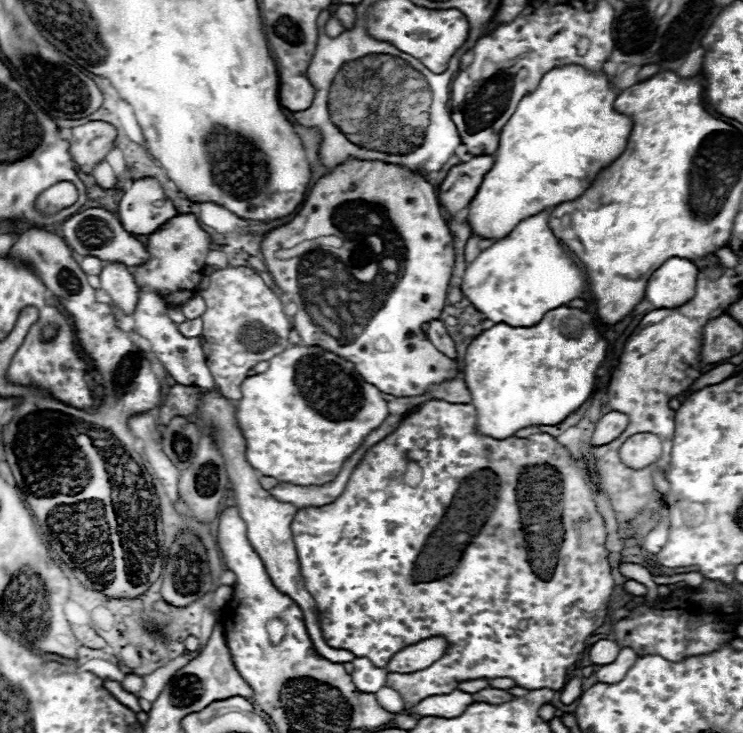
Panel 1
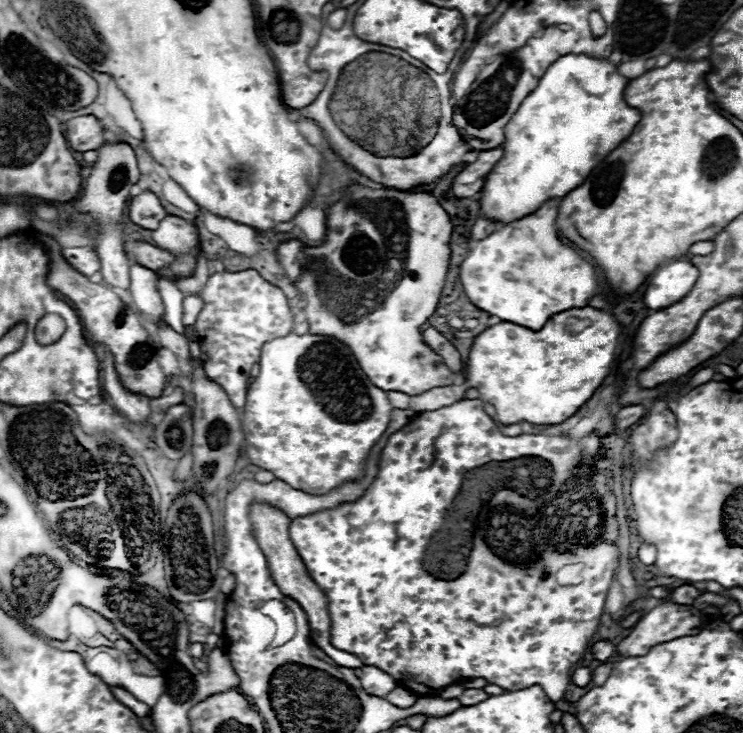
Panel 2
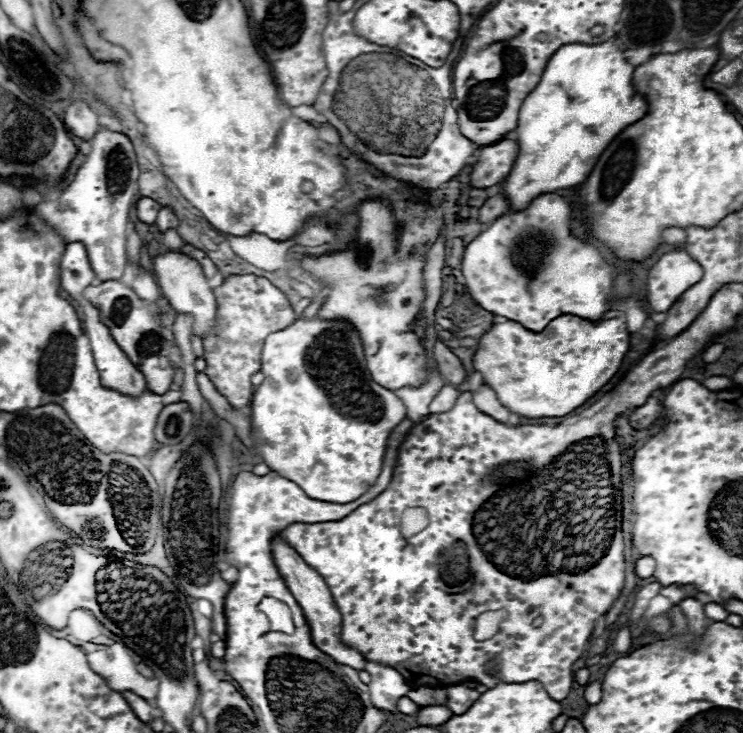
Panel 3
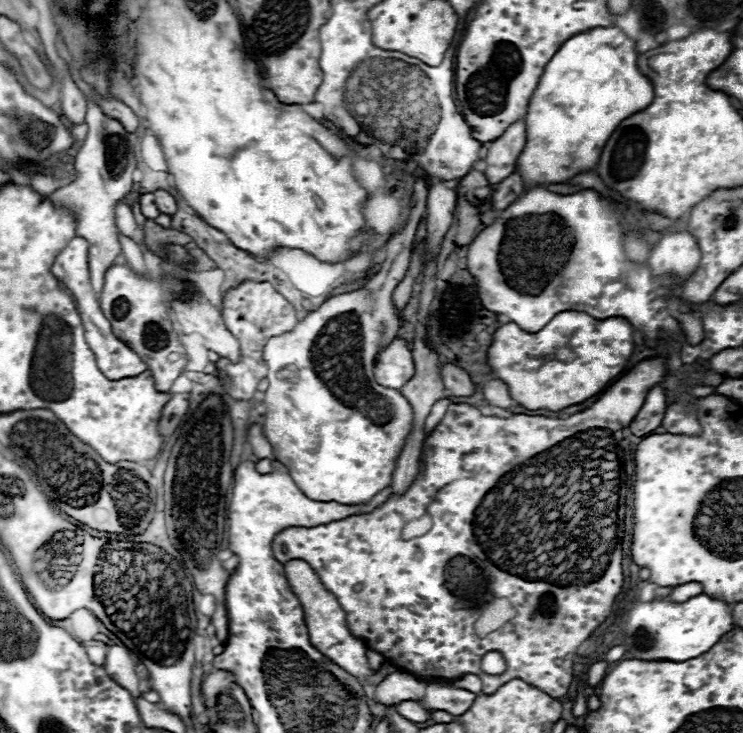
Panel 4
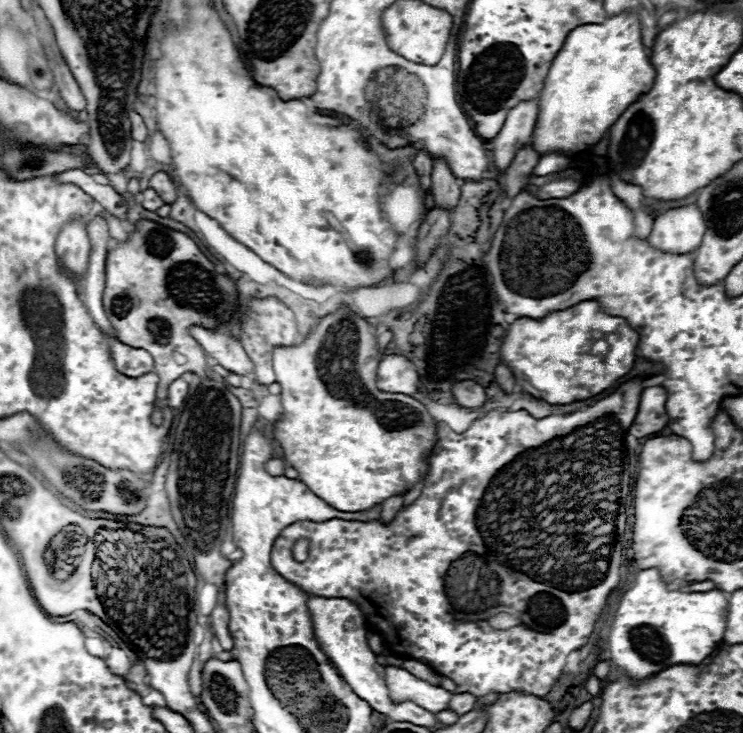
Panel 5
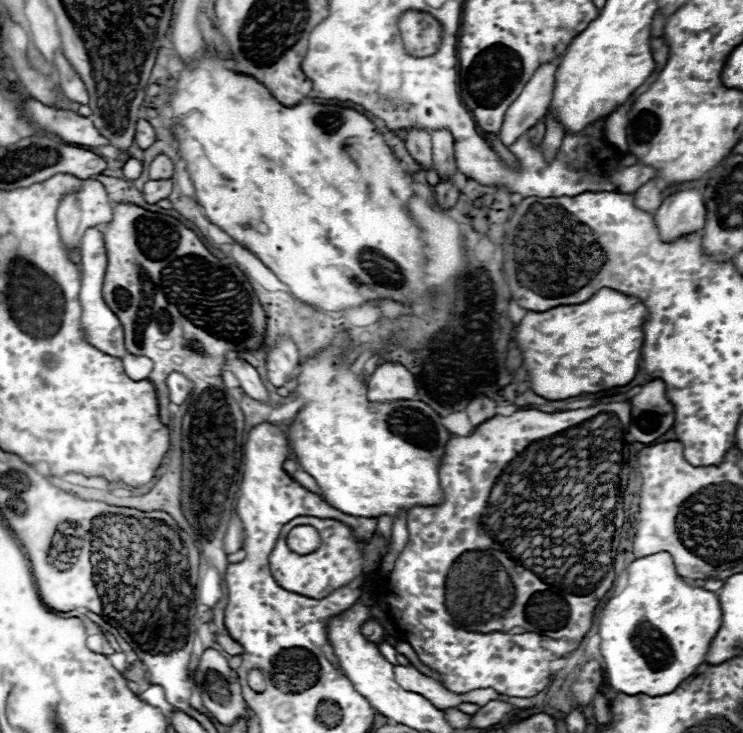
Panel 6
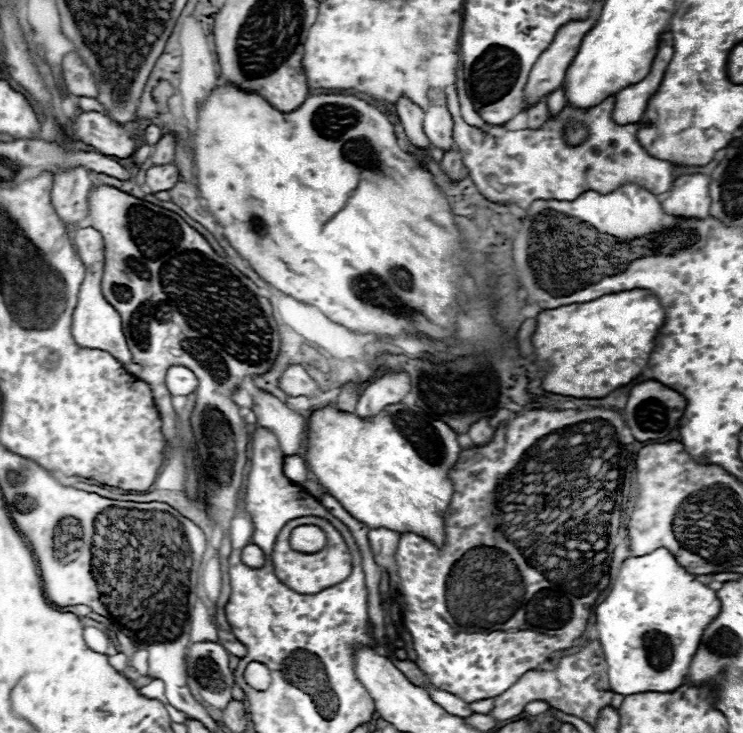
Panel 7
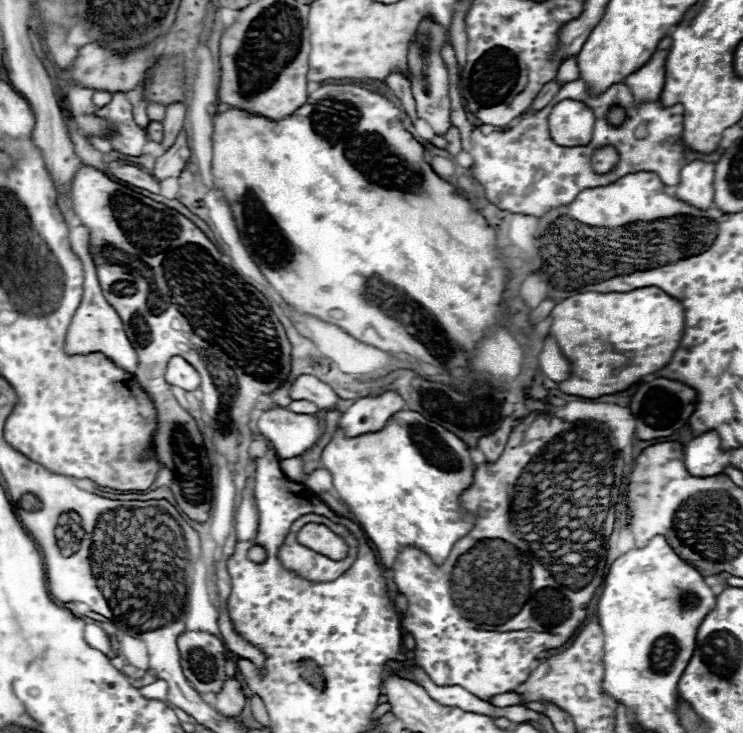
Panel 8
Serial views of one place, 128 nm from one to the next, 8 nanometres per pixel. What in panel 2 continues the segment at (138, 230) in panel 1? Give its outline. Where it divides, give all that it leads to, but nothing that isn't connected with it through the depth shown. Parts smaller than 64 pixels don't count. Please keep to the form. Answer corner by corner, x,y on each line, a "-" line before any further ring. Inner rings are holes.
142,192
142,194
134,196
128,204
130,222
134,222
142,228
156,230
164,216
166,216
166,210
162,208
156,194
152,194
152,192

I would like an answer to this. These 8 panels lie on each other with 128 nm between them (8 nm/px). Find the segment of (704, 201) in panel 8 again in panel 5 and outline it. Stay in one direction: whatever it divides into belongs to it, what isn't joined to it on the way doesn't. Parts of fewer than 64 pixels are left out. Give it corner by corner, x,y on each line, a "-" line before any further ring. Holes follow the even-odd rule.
696,204
670,208
656,216
652,224
650,244
668,254
694,252
704,236
704,218

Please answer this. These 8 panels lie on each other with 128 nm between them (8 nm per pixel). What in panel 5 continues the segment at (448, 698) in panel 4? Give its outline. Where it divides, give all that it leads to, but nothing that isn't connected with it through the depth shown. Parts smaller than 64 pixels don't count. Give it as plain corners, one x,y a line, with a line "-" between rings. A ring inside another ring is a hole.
454,694
450,700
450,710
454,710
456,714
464,714
476,708
476,698
472,694

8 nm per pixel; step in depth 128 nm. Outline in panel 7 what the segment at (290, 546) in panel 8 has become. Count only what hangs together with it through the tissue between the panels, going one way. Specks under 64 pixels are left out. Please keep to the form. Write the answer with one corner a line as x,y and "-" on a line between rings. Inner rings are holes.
302,516
302,518
296,518
296,520
290,520
276,544
274,544
274,552
272,552
272,562
274,562
274,570
276,570
276,576
286,584
290,586
292,590
296,592
304,592
304,594
314,594
314,592
320,592
328,586
334,586
338,582
342,582
344,578
348,578
348,574
352,572
352,558
350,558
350,550
342,538
342,534
324,518
318,518
318,516
-
302,524
316,524
320,526
326,536
328,536
328,546
316,554
304,554
304,552
296,552
290,548
290,534
296,526
302,526

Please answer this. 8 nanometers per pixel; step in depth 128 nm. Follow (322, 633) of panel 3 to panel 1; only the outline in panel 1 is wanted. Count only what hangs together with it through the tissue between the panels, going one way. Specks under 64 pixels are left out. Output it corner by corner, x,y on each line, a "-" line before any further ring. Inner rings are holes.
176,384
170,388
168,396
166,396
166,404
160,406
160,424
168,424
170,418
174,416
186,416
190,418
194,414
194,420
196,420
196,412
202,410
206,412
206,424
208,426
214,426
216,430
216,440
218,440
218,446
222,450
222,456
226,460
226,472
228,472
228,478
234,486
234,492
236,492
236,506
238,506
238,512
242,516
242,520
246,522
246,530
248,530
248,540
250,544
254,546
254,550
258,552
258,556
262,558
264,566
266,566
266,572
268,576
272,578
274,586
288,594
304,612
304,622
306,622
306,630
310,634
310,640
316,648
316,652
320,656
324,656
326,660
334,662
334,664
344,664
344,662
352,662
356,656
348,650
336,650
336,648
330,648
322,636
322,630
320,630
320,622
318,622
318,610
316,610
316,600
312,598
312,594
304,588
304,580
300,576
300,562
298,562
298,556
296,556
296,548
294,548
294,542
292,542
292,530
290,530
290,524
292,524
292,518
296,516
296,508
292,504
284,504
284,502
278,502
276,498
270,496
268,490
264,490
258,482
258,476
256,476
256,470
248,464
246,460
246,440
236,424
236,412
234,412
234,406
218,392
208,392
208,394
200,394
198,388
194,386
182,386
182,384

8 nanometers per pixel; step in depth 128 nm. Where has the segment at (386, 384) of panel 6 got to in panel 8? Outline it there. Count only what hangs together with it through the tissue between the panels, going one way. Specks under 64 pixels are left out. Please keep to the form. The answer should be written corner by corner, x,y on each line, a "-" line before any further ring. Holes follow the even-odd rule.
386,392
382,396
358,398
340,418
338,428
346,436
354,438
368,432
380,432
386,422
404,408
404,400
398,392

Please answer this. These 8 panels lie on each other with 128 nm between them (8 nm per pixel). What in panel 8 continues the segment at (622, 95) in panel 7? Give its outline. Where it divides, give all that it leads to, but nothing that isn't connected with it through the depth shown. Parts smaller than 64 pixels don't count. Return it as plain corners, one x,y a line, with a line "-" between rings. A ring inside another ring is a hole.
656,50
650,60
630,76
626,76
626,86
634,92
636,100
656,100
664,90
664,64
666,64
666,50

